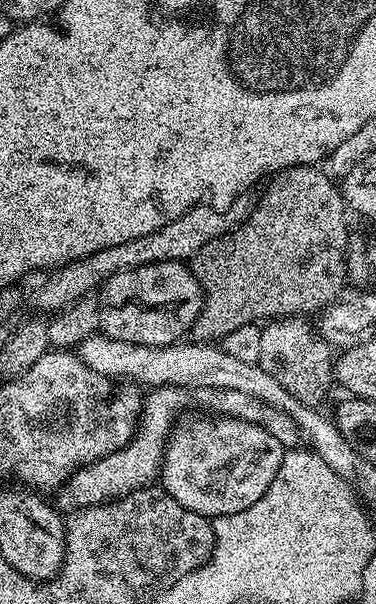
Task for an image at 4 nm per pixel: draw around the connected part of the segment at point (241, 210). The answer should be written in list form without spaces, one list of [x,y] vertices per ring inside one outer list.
[[[241,196],[227,207],[226,213],[211,204],[201,204],[190,208],[178,220],[170,220],[158,232],[150,232],[146,236],[138,236],[138,240],[126,240],[126,244],[114,244],[114,248],[102,248],[102,252],[94,252],[81,258],[79,262],[69,262],[49,273],[48,278],[30,298],[40,310],[55,312],[64,310],[70,304],[82,300],[87,294],[99,291],[110,276],[118,276],[118,272],[126,272],[130,268],[142,268],[146,264],[162,264],[163,262],[187,263],[198,252],[198,248],[206,248],[210,240],[227,234],[230,229],[228,218],[232,224],[239,224],[248,217],[254,205],[253,199]]]

